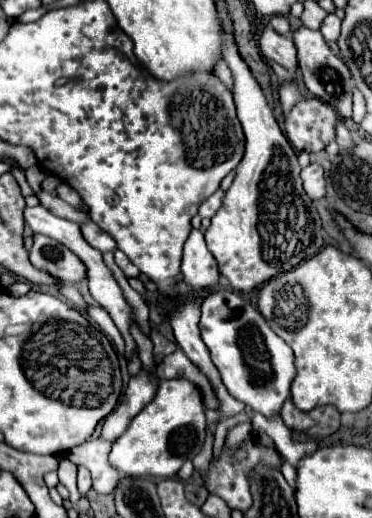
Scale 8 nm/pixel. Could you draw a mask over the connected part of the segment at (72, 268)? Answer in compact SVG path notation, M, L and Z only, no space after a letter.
M33 235L33 247L29 249L29 261L33 267L49 273L63 283L77 283L85 279L85 265L61 243L47 235Z

